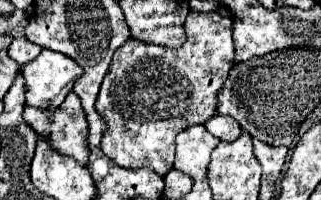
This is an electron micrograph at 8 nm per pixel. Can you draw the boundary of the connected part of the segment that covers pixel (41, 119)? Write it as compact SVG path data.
M73 91L65 97L61 107L57 107L57 109L25 107L23 119L29 127L35 129L35 133L39 133L39 137L45 137L49 141L49 145L53 145L53 149L57 149L57 153L73 157L79 165L87 165L87 161L89 161L89 141L87 141L89 123L87 123L83 107L81 107L81 99Z

